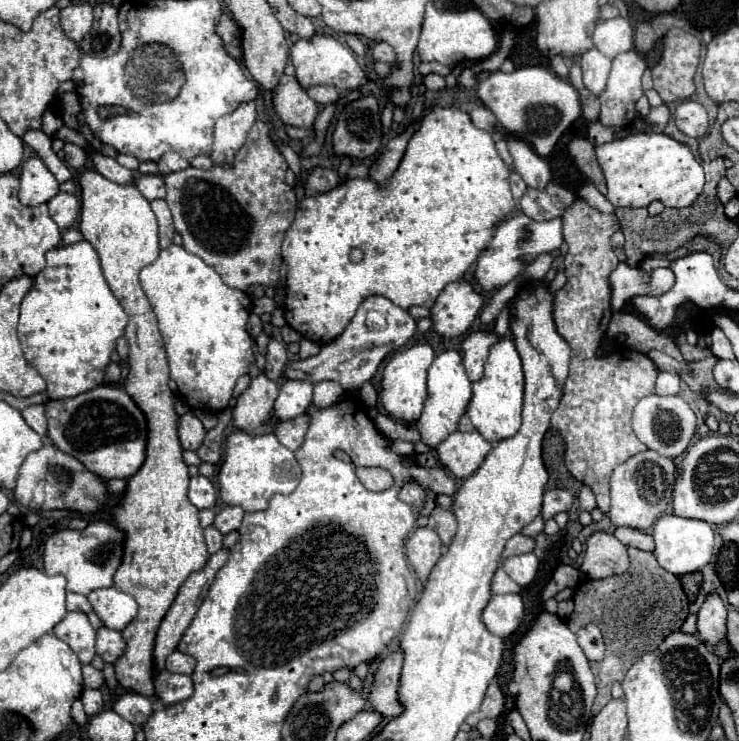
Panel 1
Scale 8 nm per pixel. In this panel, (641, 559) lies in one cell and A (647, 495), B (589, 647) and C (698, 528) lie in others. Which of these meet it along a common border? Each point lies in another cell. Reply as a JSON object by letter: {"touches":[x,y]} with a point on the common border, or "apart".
{"A":"apart","B":{"touches":[602,636]},"C":{"touches":[663,567]}}

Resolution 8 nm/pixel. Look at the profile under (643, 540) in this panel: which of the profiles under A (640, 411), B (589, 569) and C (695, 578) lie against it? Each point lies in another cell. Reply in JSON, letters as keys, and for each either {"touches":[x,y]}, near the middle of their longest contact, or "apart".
{"A":"apart","B":{"touches":[619,540]},"C":"apart"}

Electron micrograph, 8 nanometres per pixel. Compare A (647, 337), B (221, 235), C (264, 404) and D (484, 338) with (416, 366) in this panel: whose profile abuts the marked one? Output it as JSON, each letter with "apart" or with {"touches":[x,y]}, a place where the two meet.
{"A":"apart","B":"apart","C":"apart","D":"apart"}

